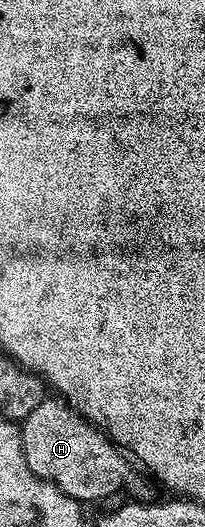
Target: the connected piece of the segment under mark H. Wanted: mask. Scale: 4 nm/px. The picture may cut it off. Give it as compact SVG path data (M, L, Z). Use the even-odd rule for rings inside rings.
M47 397L40 405L36 405L36 409L32 409L32 413L28 413L28 417L21 420L20 434L24 461L28 461L28 469L32 469L34 476L37 479L47 479L48 482L55 483L61 491L68 493L68 497L77 499L83 505L97 504L104 497L125 492L125 487L134 494L131 496L139 500L146 501L151 498L150 491L146 488L147 480L137 470L134 472L130 468L131 460L115 447L110 436L102 428L94 426L83 415L78 414L61 398Z

